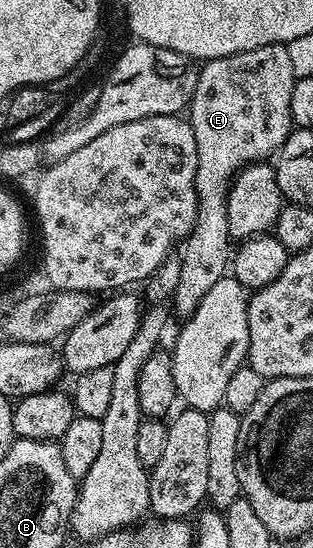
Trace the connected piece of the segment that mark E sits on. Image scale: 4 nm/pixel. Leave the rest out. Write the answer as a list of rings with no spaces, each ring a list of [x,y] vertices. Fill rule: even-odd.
[[[270,44],[257,50],[245,50],[232,56],[222,56],[216,60],[206,61],[199,69],[197,90],[189,105],[189,113],[191,112],[189,123],[193,130],[193,138],[197,138],[195,189],[199,210],[195,226],[183,240],[177,256],[181,266],[181,282],[177,282],[173,308],[178,315],[180,312],[180,317],[193,315],[201,298],[205,298],[210,288],[216,282],[221,282],[223,276],[228,275],[233,255],[233,237],[229,234],[227,217],[227,195],[231,189],[231,181],[244,165],[266,161],[272,154],[278,153],[280,146],[291,135],[293,125],[289,98],[293,98],[295,81],[293,62],[289,58],[289,50],[285,44]]]

